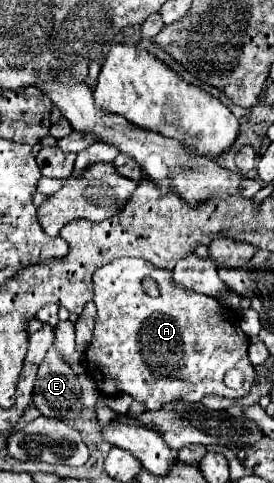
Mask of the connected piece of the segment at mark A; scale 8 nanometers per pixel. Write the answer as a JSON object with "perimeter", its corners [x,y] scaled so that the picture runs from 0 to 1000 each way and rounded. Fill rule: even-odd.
{"perimeter":[[[431,534],[343,563],[343,629],[358,638],[343,700],[307,729],[321,778],[350,791],[380,820],[467,816],[496,832],[526,832],[533,849],[584,849],[606,832],[679,828],[723,832],[752,816],[803,816],[818,824],[883,824],[927,799],[934,766],[905,745],[905,696],[876,679],[869,650],[810,638],[788,617],[650,596],[620,584],[620,559],[562,555],[518,534]],[[547,576],[577,588],[584,613],[547,617],[518,584]],[[839,762],[891,770],[876,807],[818,799],[818,774]]]}

